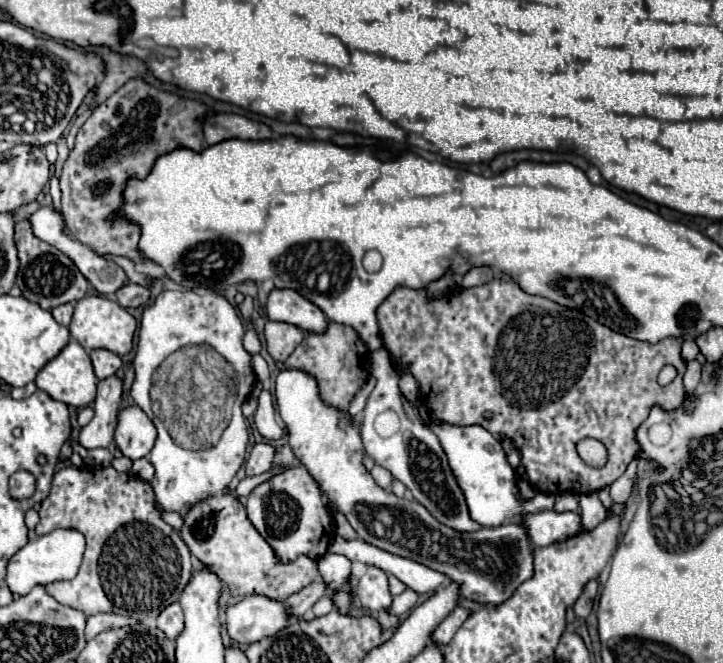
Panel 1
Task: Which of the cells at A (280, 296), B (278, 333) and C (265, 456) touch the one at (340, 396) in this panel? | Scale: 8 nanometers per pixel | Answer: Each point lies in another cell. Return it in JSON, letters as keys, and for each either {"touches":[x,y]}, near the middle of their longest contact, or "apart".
{"A":{"touches":[318,332]},"B":{"touches":[295,348]},"C":"apart"}

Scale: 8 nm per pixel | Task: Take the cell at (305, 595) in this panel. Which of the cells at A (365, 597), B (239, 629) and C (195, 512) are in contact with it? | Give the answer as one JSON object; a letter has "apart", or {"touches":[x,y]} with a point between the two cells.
{"A":"apart","B":{"touches":[289,611]},"C":{"touches":[301,589]}}

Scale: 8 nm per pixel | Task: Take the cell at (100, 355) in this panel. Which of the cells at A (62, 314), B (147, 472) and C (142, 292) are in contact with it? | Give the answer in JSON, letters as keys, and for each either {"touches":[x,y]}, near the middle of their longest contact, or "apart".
{"A":"apart","B":"apart","C":"apart"}

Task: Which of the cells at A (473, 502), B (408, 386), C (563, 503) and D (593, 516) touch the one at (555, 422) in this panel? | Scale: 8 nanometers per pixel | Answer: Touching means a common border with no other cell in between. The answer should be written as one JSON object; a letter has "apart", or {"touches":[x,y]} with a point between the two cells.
{"A":{"touches":[461,424]},"B":{"touches":[415,379]},"C":{"touches":[568,491]},"D":{"touches":[587,493]}}

